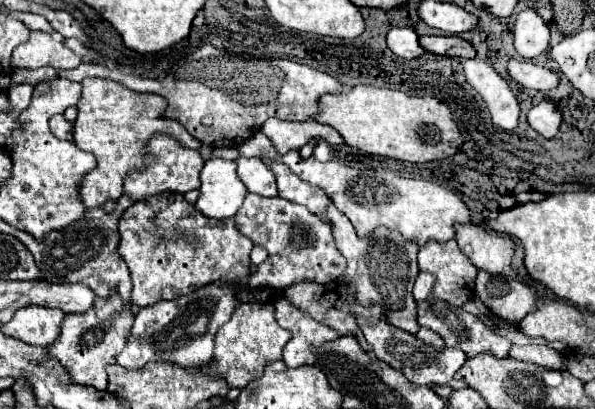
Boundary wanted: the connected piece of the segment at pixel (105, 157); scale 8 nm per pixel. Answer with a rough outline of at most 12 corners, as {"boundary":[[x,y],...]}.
{"boundary":[[83,79],[73,139],[99,165],[81,183],[85,207],[123,195],[153,131],[201,147],[163,119],[161,95]]}

